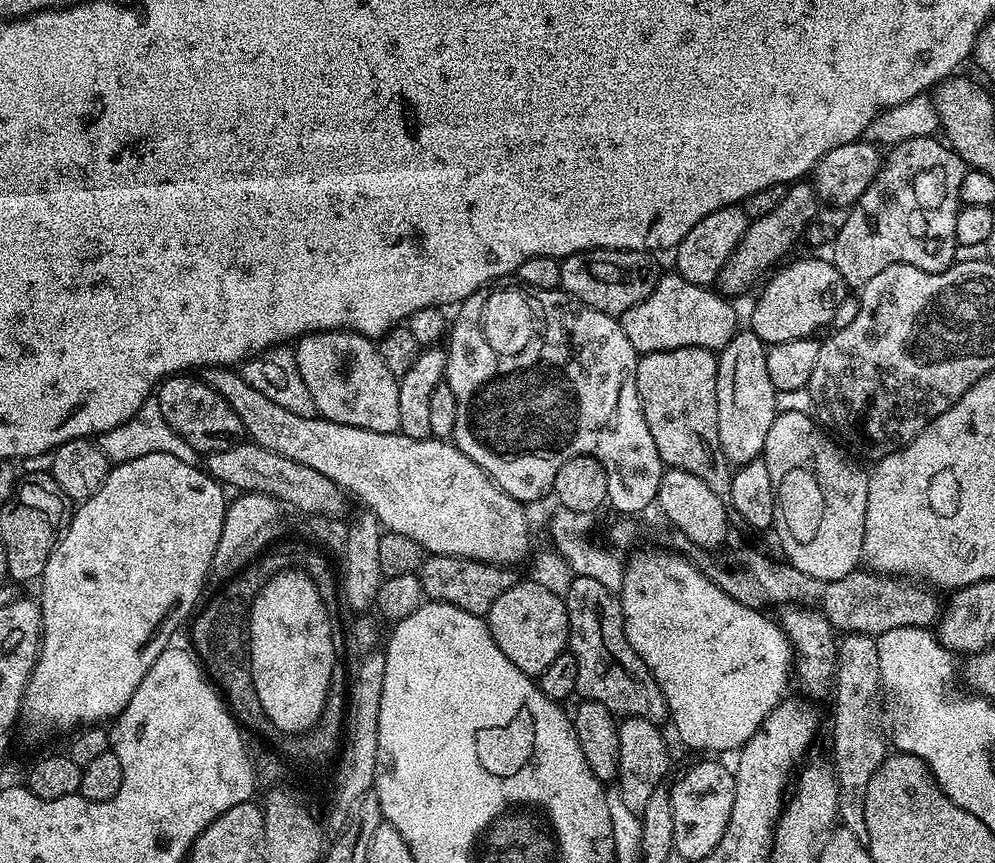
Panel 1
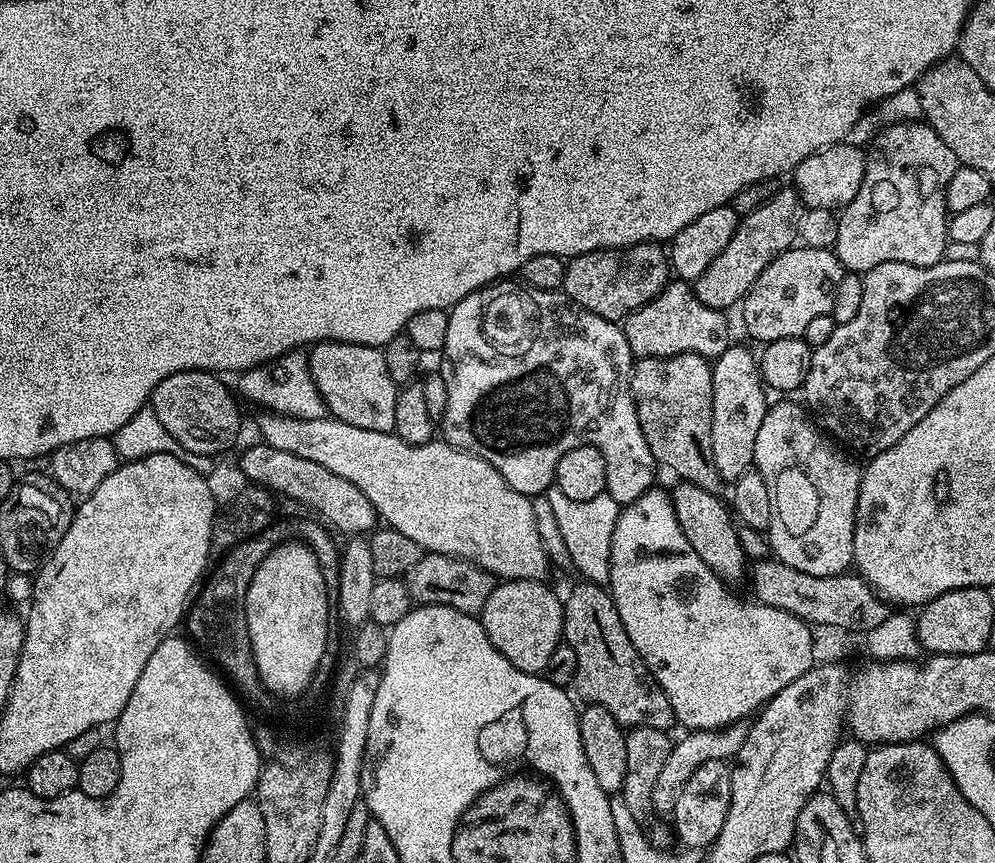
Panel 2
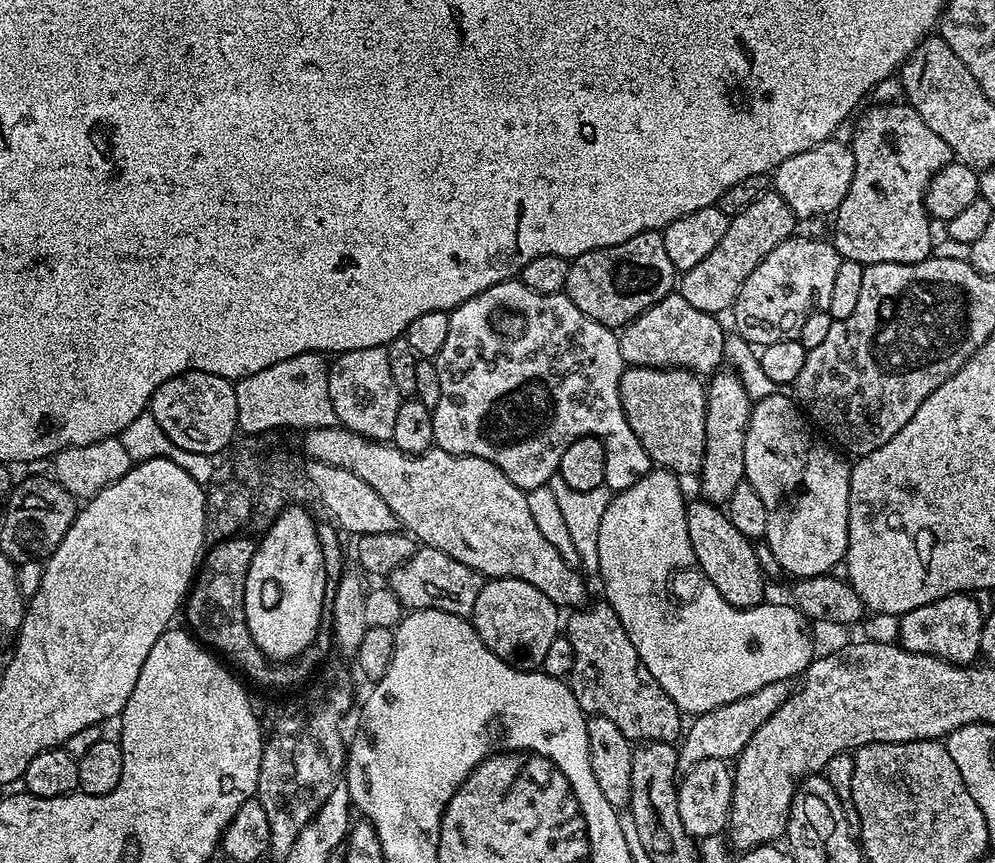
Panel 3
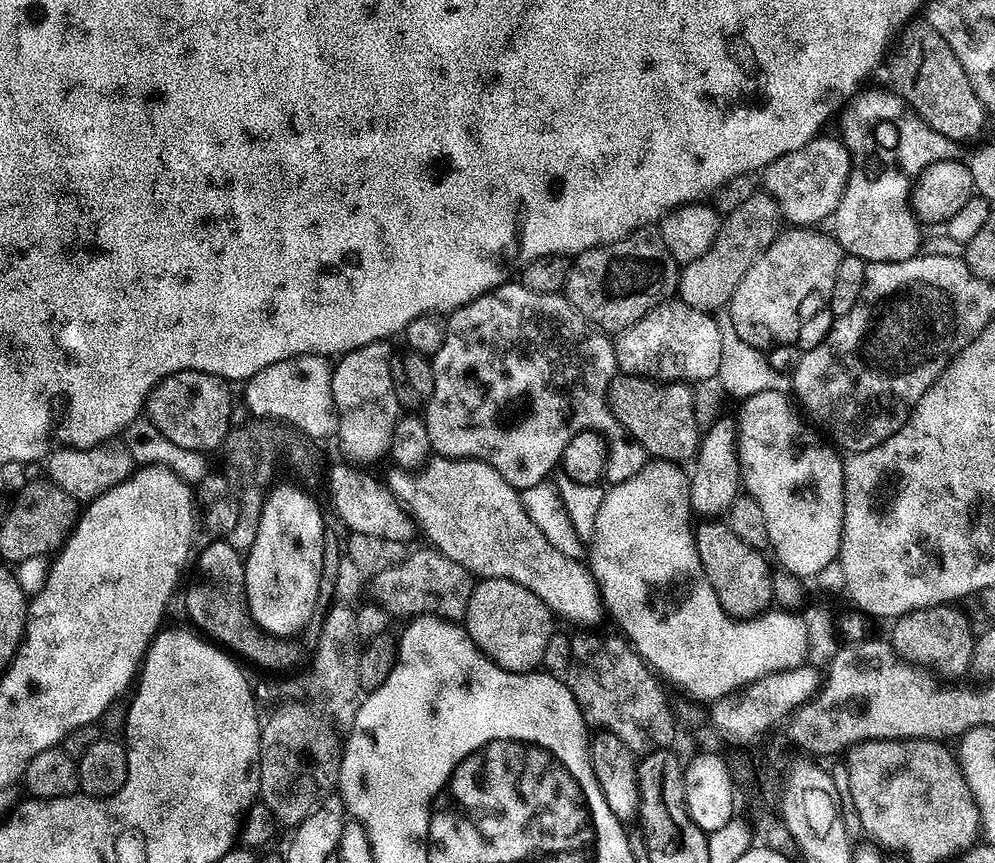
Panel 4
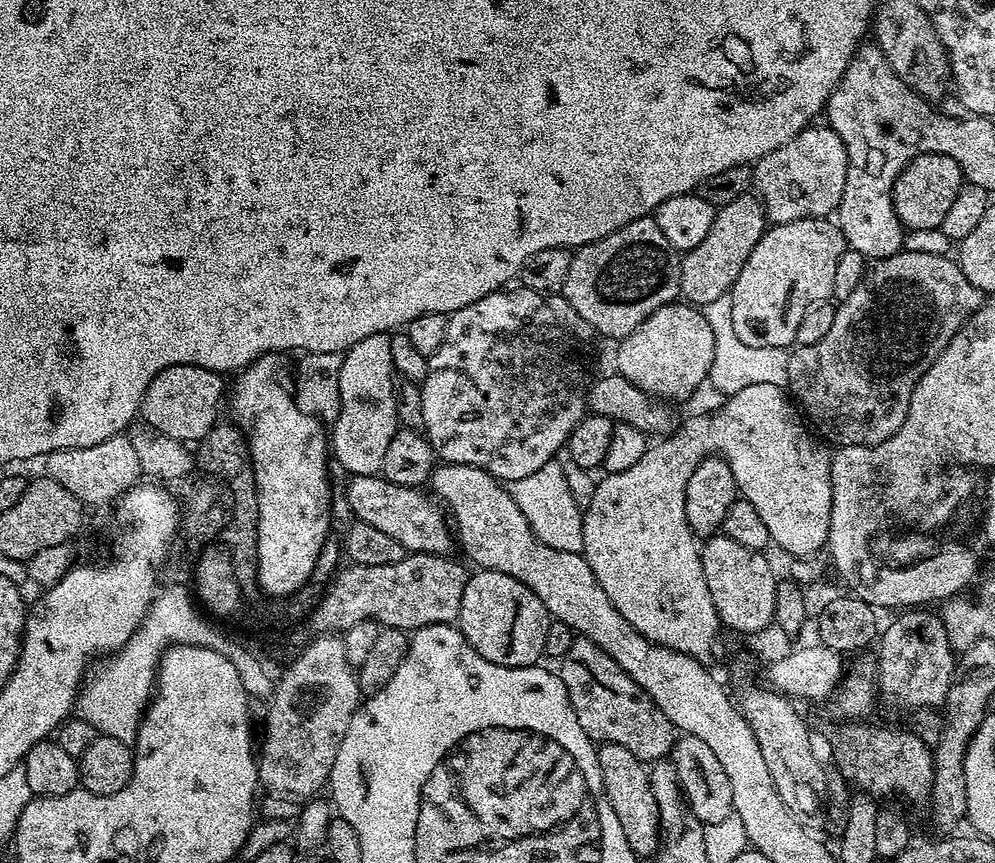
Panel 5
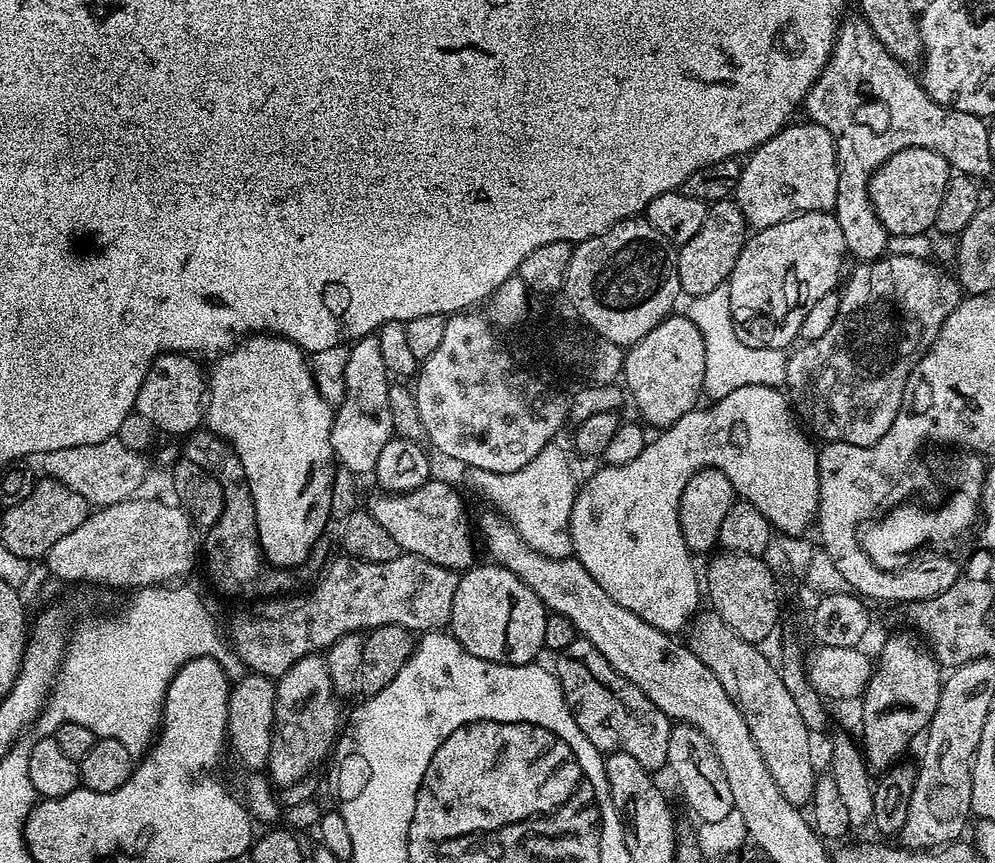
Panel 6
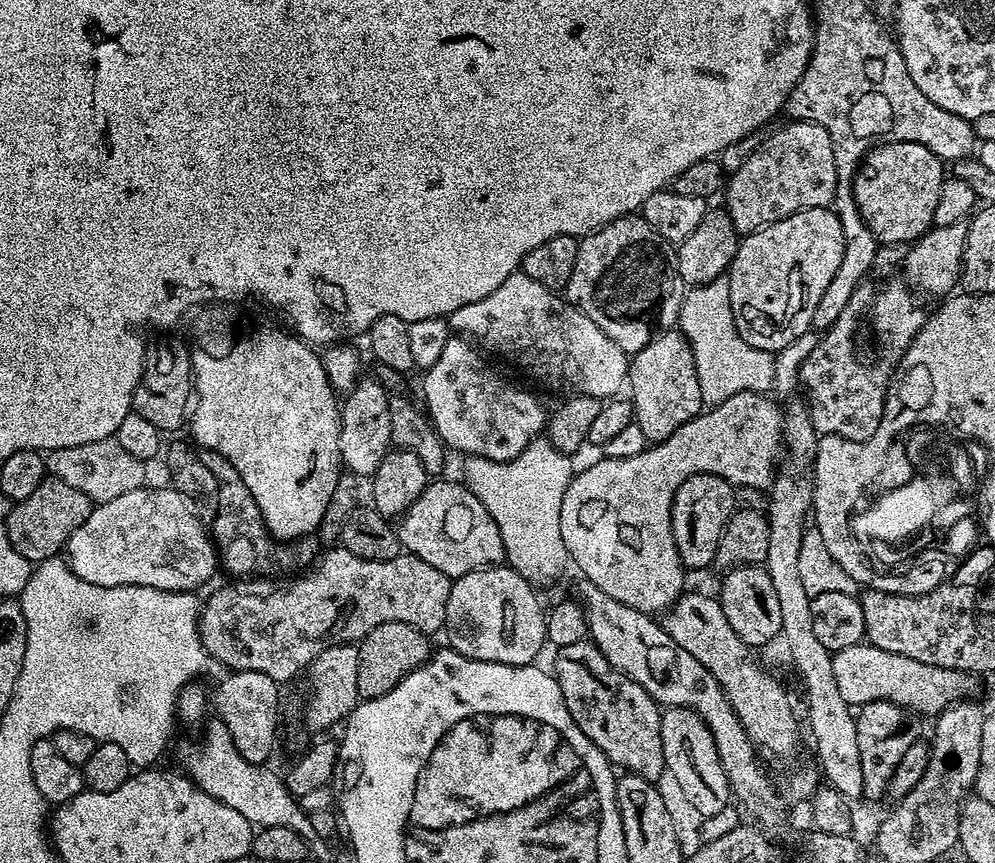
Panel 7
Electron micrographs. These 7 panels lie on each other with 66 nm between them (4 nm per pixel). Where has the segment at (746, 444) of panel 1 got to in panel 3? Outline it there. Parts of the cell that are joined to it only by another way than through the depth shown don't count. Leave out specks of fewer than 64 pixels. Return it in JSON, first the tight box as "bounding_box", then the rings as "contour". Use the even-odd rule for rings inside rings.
{"bounding_box":[698,370,754,506],"contour":[[[732,370],[717,371],[707,381],[706,391],[708,421],[706,450],[698,473],[699,495],[710,504],[724,506],[727,505],[730,494],[734,494],[734,490],[738,490],[738,486],[744,480],[744,439],[754,400],[748,396],[742,380]]]}

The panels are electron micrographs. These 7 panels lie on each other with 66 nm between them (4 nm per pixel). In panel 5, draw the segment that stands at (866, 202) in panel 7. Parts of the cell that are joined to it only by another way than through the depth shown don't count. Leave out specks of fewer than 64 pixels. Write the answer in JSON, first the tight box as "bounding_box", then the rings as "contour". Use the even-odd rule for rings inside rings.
{"bounding_box":[892,154,966,230],"contour":[[[922,154],[915,156],[900,171],[900,177],[892,187],[892,205],[896,217],[908,230],[934,230],[940,227],[942,218],[946,218],[951,203],[958,196],[958,190],[966,183],[966,177],[960,171],[954,158],[942,154]]]}

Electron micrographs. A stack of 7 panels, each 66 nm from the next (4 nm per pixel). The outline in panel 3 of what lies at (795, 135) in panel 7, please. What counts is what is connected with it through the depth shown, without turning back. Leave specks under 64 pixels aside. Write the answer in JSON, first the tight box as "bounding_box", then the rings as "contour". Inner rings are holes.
{"bounding_box":[774,138,854,221],"contour":[[[840,138],[824,140],[815,144],[794,158],[786,158],[774,170],[774,191],[790,206],[790,210],[801,221],[811,216],[824,216],[835,213],[836,208],[844,201],[854,178],[854,154],[847,143]]]}

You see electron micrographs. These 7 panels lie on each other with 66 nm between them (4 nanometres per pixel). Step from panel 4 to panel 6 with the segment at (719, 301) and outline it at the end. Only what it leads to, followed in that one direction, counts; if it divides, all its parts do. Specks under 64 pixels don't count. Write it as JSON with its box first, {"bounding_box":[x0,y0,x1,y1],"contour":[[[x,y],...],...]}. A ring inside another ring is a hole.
{"bounding_box":[676,199,749,298],"contour":[[[735,199],[719,200],[708,205],[706,219],[698,234],[694,234],[690,242],[679,245],[676,252],[681,293],[685,297],[693,298],[709,294],[718,286],[727,284],[728,276],[734,270],[734,262],[738,262],[738,254],[742,254],[742,246],[749,235],[748,223],[744,221],[742,210]]]}

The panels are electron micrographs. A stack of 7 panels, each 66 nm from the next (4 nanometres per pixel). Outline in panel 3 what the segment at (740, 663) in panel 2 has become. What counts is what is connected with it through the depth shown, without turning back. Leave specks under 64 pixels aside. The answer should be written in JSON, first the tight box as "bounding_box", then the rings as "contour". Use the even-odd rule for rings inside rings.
{"bounding_box":[598,466,814,714],"contour":[[[656,466],[638,482],[634,482],[634,486],[617,492],[611,497],[609,506],[602,517],[601,530],[598,532],[598,576],[604,583],[603,599],[614,610],[614,614],[618,614],[618,622],[626,630],[630,642],[634,642],[634,650],[638,650],[638,658],[642,658],[646,670],[650,670],[650,674],[654,674],[658,686],[662,686],[662,690],[666,690],[666,694],[674,701],[681,713],[703,714],[726,706],[735,700],[746,698],[750,694],[762,690],[762,686],[788,682],[791,681],[791,676],[798,675],[797,677],[799,677],[801,674],[807,673],[808,665],[814,659],[812,630],[809,617],[793,607],[791,603],[768,604],[769,602],[761,602],[754,608],[735,608],[730,606],[730,602],[726,602],[726,598],[722,598],[722,594],[718,594],[718,590],[714,590],[714,582],[710,582],[708,575],[700,568],[698,558],[694,554],[694,546],[690,542],[688,504],[686,499],[684,500],[684,492],[680,489],[679,483],[681,484],[681,481],[676,473]]]}

